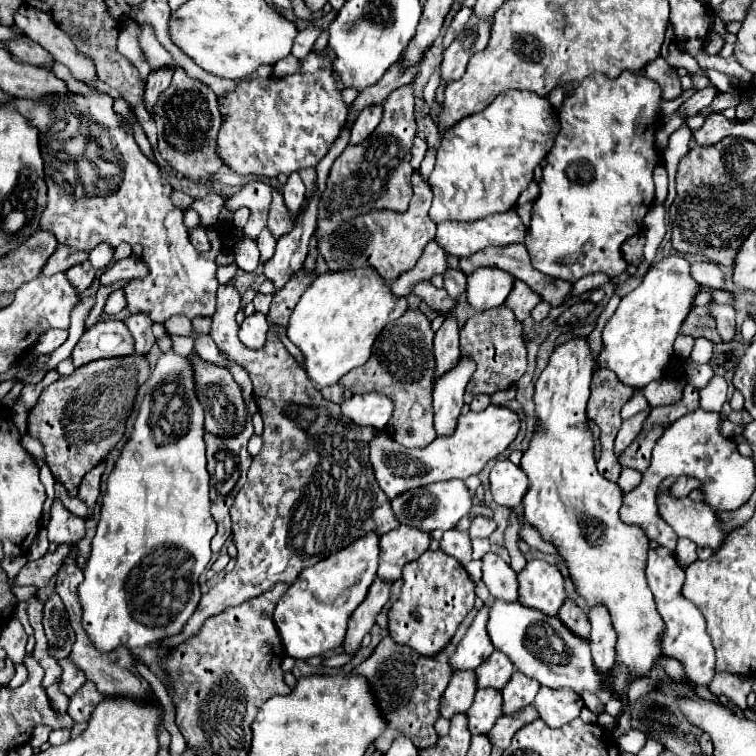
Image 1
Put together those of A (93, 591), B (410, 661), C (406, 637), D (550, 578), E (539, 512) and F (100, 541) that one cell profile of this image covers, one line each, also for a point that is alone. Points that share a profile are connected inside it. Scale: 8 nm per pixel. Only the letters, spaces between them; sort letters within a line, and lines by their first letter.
A F
B
C
D
E

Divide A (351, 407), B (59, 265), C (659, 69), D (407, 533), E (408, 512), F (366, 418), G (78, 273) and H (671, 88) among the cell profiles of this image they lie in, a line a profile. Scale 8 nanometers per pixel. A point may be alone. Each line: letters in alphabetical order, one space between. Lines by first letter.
A F
B
C H
D
E
G

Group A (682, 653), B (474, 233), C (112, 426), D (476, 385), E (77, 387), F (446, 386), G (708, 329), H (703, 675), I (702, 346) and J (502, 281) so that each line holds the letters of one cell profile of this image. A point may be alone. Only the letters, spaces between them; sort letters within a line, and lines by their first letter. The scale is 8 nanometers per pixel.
A H
B
C E
D
F
G
I
J

